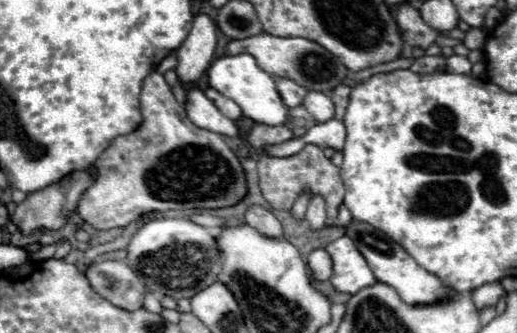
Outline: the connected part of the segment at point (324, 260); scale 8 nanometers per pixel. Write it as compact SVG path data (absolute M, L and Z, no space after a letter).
M313 250L309 254L309 262L307 264L309 264L315 280L319 280L319 282L321 280L329 280L333 264L331 264L331 258L329 258L329 254L325 250Z

